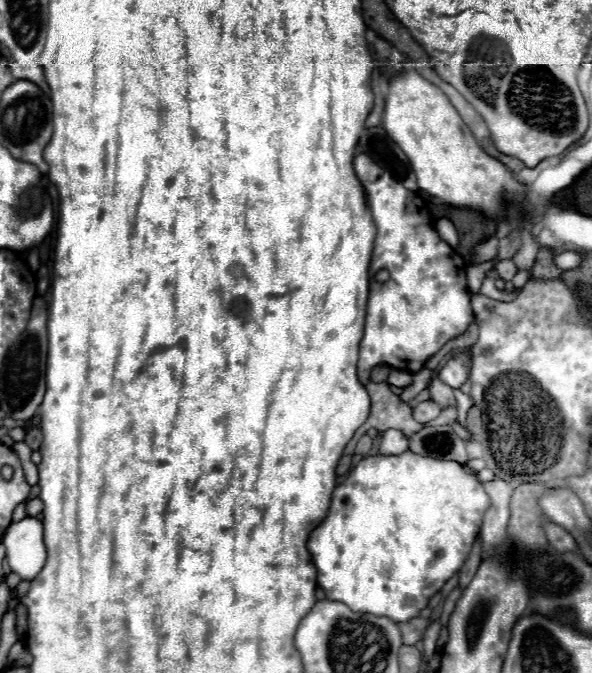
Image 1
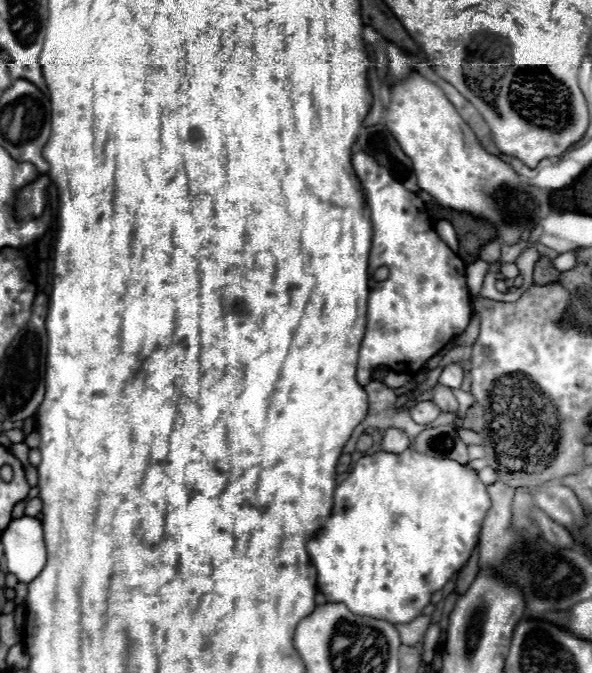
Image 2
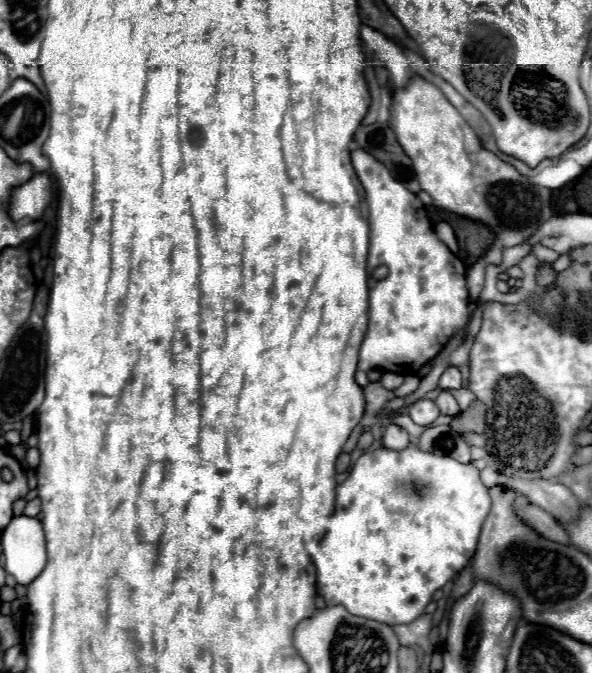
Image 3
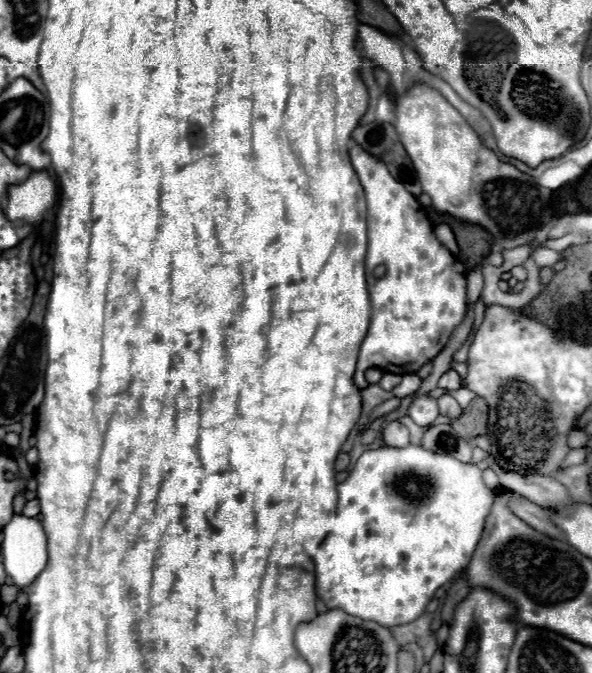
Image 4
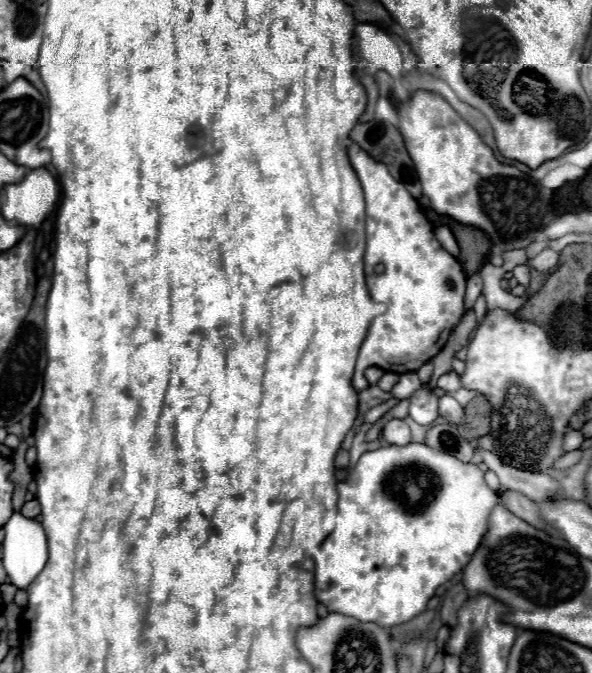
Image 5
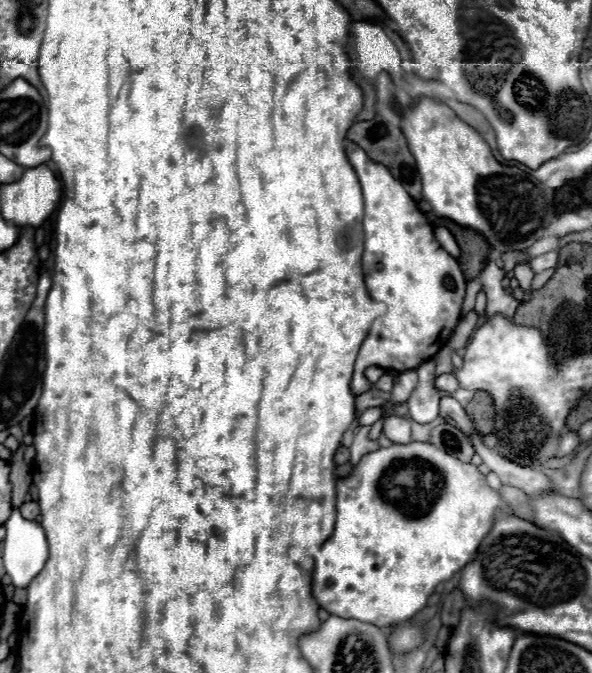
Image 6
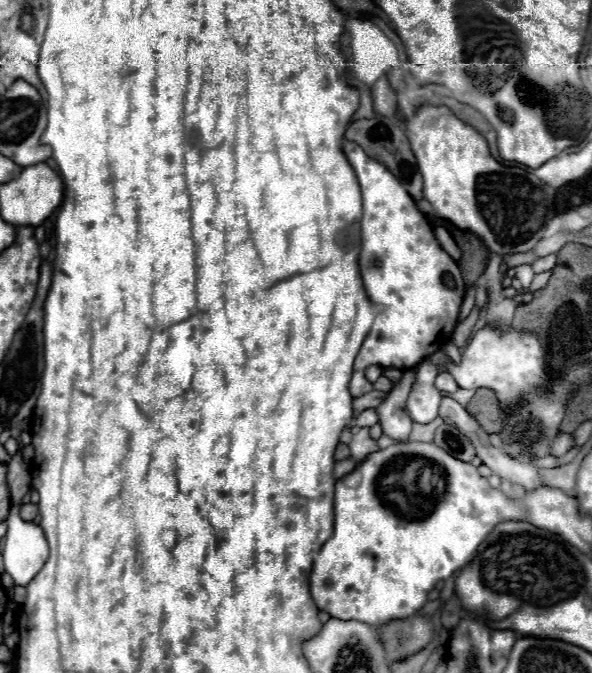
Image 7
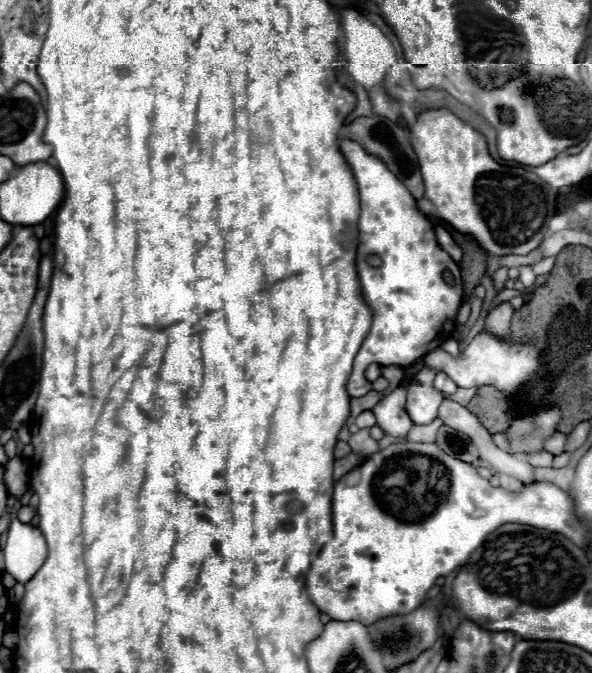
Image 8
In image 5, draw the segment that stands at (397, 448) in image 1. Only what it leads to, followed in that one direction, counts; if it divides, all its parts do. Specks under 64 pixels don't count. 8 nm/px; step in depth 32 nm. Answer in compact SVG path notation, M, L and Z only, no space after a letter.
M392 418L384 424L382 428L382 434L384 438L390 442L390 444L398 444L398 446L404 446L410 442L410 426L404 422L404 420L398 420L398 418Z

